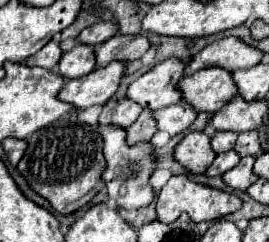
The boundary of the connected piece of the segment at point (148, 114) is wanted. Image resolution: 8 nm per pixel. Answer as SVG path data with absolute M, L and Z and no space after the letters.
M142 110L138 120L126 130L128 132L128 144L136 144L142 140L150 140L158 130L156 130L156 120L152 118L152 110Z

